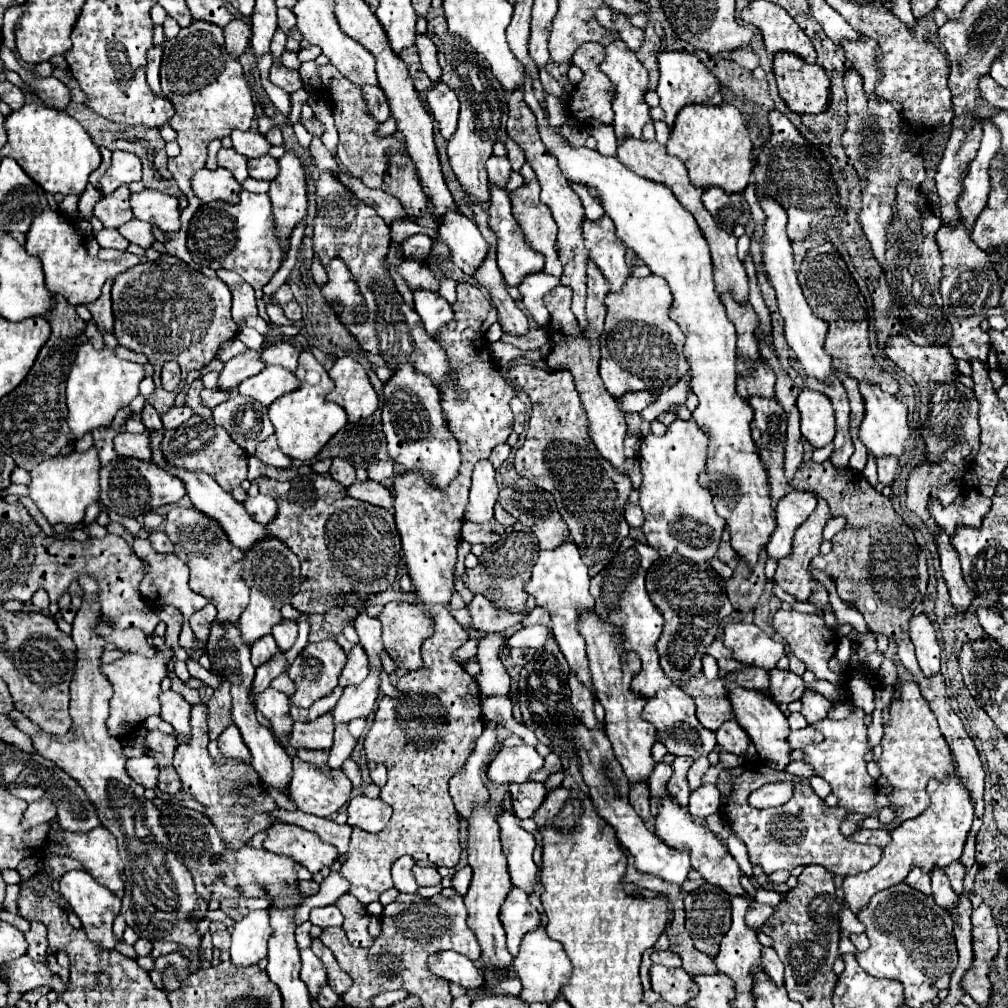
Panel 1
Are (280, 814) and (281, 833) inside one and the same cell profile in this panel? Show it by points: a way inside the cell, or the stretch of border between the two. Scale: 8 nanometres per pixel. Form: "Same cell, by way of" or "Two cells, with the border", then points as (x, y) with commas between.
Two cells, with the border (277, 821), (301, 826), (304, 830), (314, 832), (314, 834), (320, 837), (322, 842), (336, 847), (339, 855)

